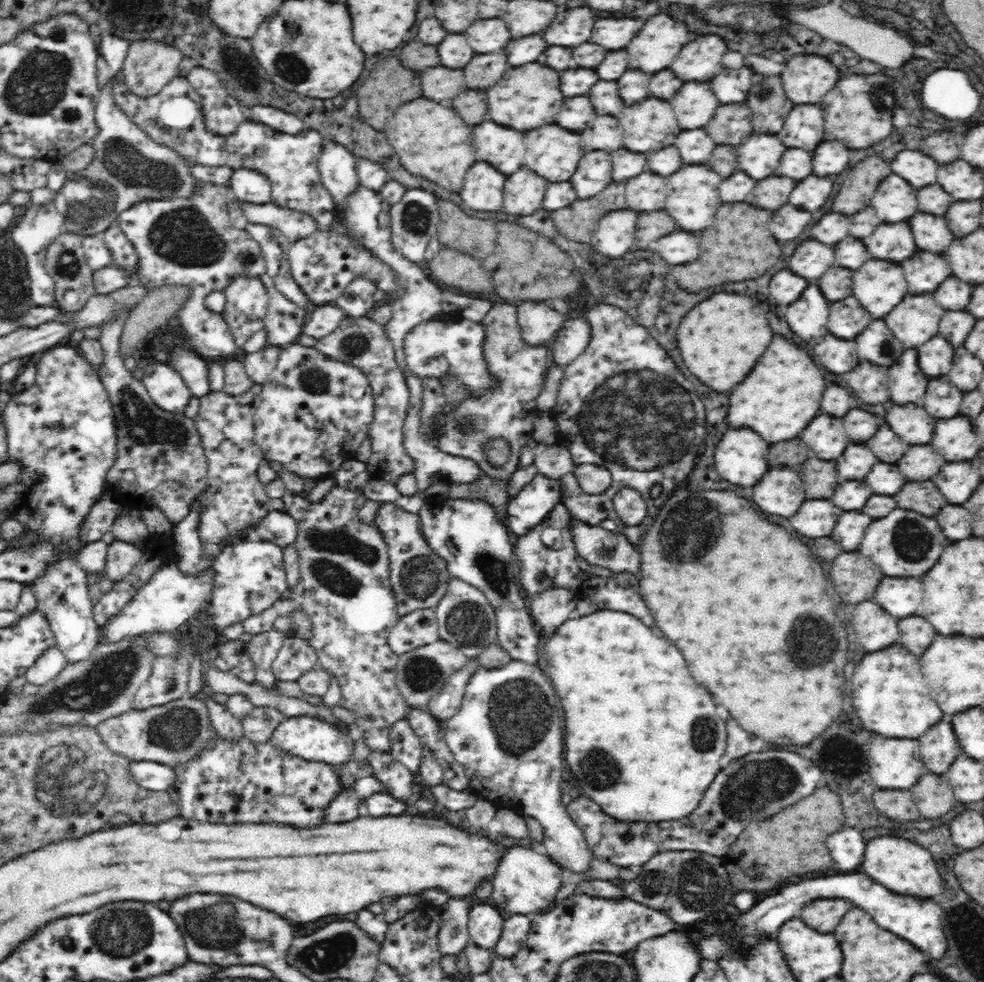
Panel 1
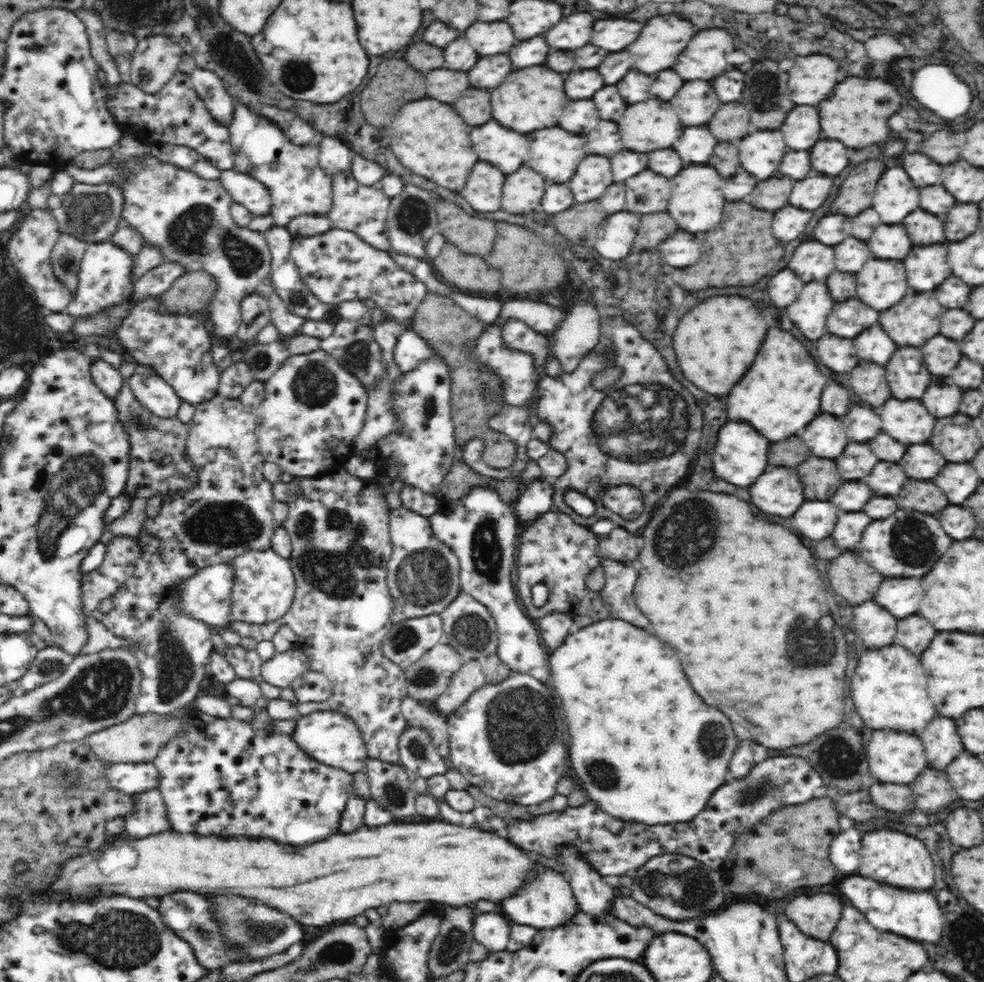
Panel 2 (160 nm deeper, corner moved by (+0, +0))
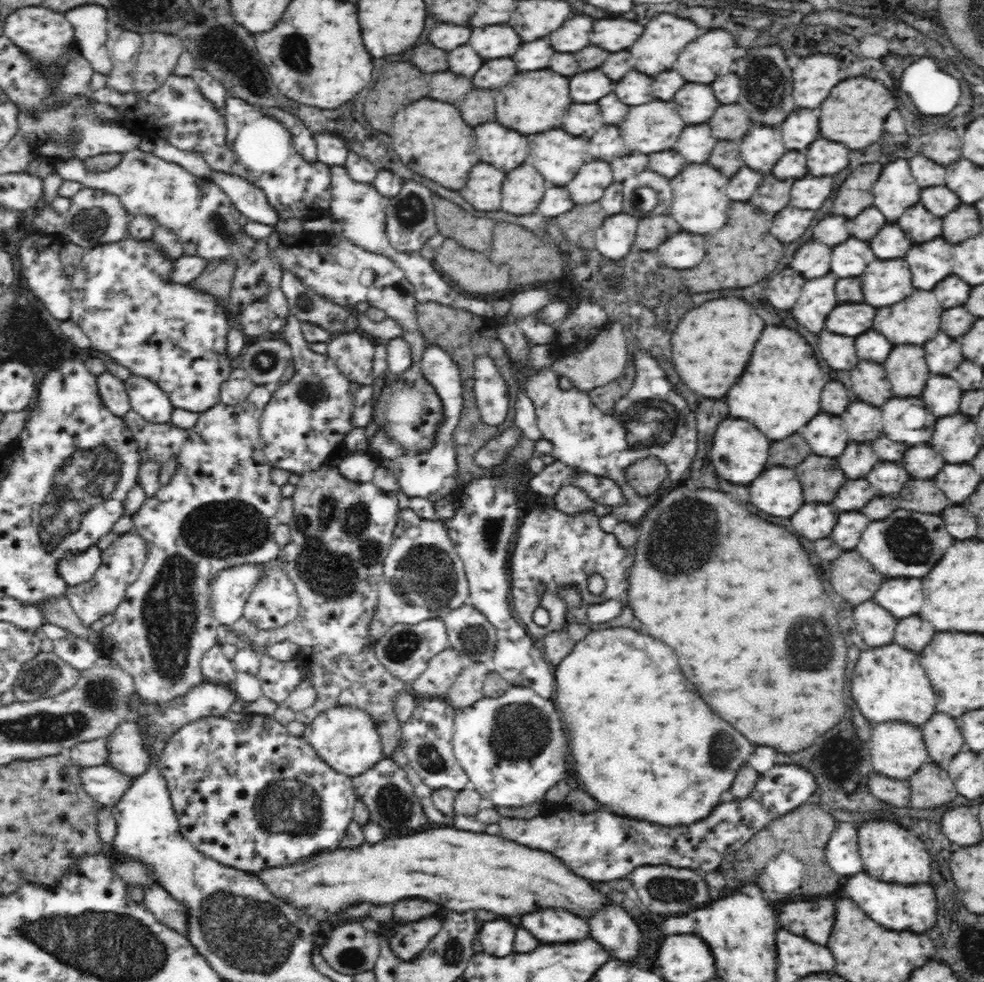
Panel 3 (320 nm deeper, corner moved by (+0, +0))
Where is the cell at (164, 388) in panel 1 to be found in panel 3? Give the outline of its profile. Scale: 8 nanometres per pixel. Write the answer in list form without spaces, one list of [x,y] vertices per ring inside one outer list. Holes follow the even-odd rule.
[[[131,374],[123,383],[133,412],[150,423],[167,424],[171,420],[174,405],[155,382]]]

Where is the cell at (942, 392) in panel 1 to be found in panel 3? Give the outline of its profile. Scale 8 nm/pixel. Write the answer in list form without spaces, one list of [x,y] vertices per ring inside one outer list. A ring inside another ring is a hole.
[[[930,376],[922,394],[924,404],[934,416],[956,414],[960,398],[962,398],[960,386],[952,378],[944,376]]]

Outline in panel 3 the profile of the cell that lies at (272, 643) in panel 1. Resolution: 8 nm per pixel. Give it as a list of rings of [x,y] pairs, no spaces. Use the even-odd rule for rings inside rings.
[[[258,714],[246,722],[239,721],[238,724],[225,717],[212,716],[187,723],[180,727],[180,730],[177,730],[172,738],[165,743],[164,750],[161,751],[157,760],[157,766],[171,793],[173,809],[184,838],[187,838],[203,855],[242,872],[264,870],[264,862],[268,862],[268,866],[284,866],[284,862],[304,862],[304,858],[310,858],[312,854],[316,854],[316,850],[336,850],[336,846],[340,844],[340,840],[344,838],[344,834],[348,830],[348,824],[353,821],[353,810],[357,800],[351,777],[336,772],[318,756],[306,738],[290,735],[283,723],[272,720],[270,716]]]

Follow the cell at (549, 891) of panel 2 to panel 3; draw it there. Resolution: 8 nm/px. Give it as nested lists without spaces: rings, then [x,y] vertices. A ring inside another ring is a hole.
[[[540,910],[520,918],[520,924],[530,930],[541,943],[575,943],[591,935],[588,922],[566,910]]]

